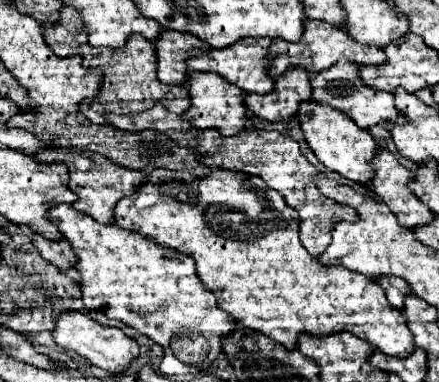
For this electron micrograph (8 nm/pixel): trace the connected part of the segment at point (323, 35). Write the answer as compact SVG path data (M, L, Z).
M311 19L305 21L303 35L297 43L271 41L271 53L273 53L273 57L271 57L271 61L267 61L267 73L269 73L271 79L277 79L289 67L303 67L309 73L319 73L319 71L331 67L333 63L337 63L339 59L347 59L347 61L353 61L353 63L365 63L365 65L385 63L383 49L375 49L371 45L359 45L343 29L333 27L325 21L311 21Z

